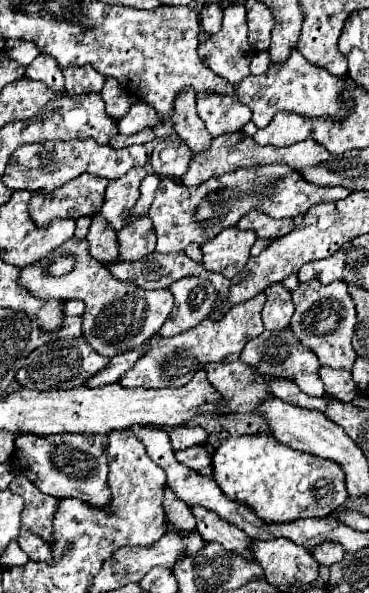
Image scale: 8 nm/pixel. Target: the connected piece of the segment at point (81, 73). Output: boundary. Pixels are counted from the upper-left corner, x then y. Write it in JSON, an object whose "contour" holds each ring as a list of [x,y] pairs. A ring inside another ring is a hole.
{"contour":[[[75,66],[71,70],[63,70],[65,90],[67,94],[85,94],[85,92],[101,92],[105,78],[93,70],[93,66]]]}

